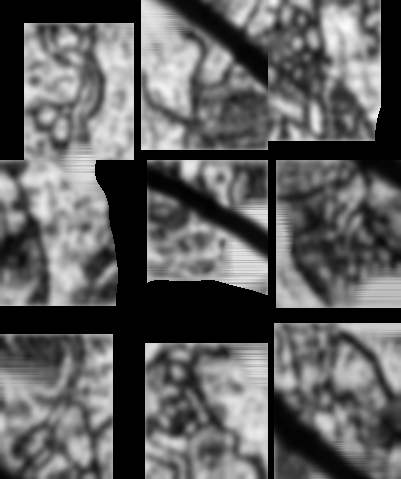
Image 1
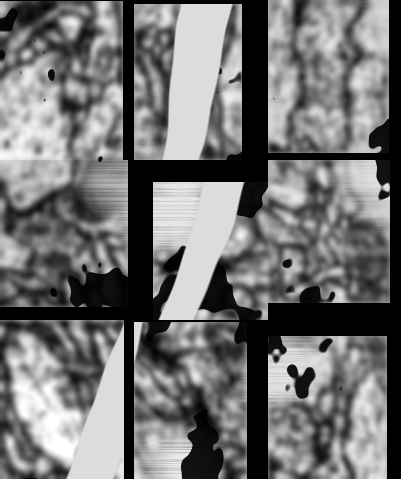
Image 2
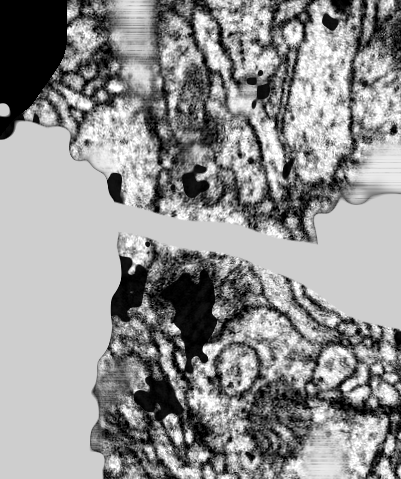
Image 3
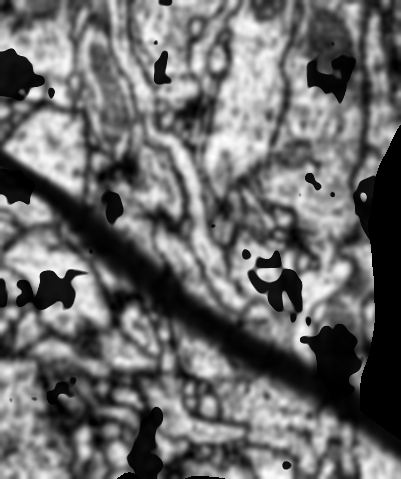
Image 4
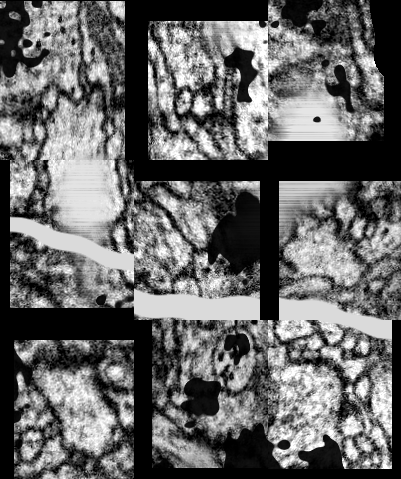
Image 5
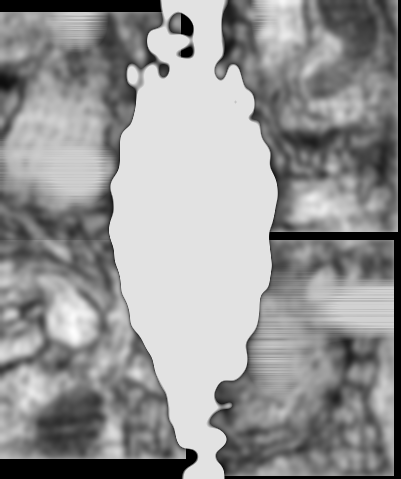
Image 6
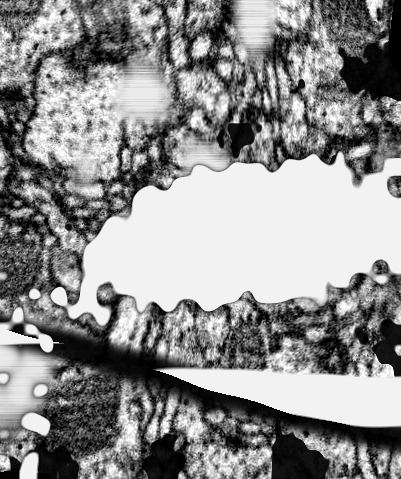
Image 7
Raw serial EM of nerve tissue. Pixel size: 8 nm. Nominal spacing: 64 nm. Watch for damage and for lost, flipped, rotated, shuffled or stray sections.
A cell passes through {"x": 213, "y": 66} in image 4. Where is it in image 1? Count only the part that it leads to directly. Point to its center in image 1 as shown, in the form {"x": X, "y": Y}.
{"x": 67, "y": 38}

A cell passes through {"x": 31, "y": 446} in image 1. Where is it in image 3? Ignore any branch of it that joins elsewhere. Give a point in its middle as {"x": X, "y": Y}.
{"x": 141, "y": 80}

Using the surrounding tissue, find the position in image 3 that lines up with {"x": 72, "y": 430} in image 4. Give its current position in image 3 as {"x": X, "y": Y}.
{"x": 124, "y": 478}

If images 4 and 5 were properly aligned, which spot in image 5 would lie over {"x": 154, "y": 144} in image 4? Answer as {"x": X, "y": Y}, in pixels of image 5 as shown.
{"x": 172, "y": 133}

